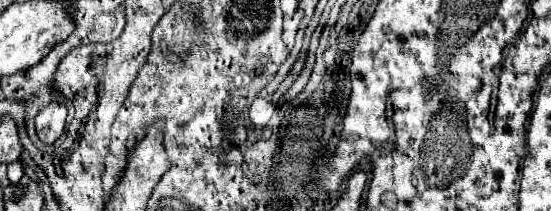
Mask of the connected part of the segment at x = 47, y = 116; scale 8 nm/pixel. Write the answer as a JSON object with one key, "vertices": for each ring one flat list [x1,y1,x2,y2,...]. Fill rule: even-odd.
{"vertices":[[58,101,48,103,48,105,36,115,34,125,36,125,36,133,38,133,38,137,40,137,42,143,52,145,52,143,64,133,66,115,68,115,66,103,58,103]]}

